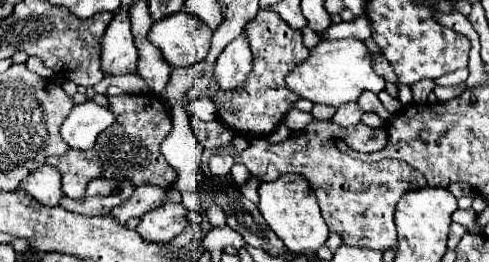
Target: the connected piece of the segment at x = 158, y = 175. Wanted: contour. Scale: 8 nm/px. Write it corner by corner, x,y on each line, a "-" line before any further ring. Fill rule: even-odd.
122,93
108,95
108,109
116,115
114,125
106,129
96,141
94,149
78,151
70,149
66,157
52,157
48,165
54,165
62,175
62,191
70,199
82,199
86,193
86,185
94,177
126,177
134,181
134,185
156,183
162,187
170,187
178,181
176,169
162,157
160,143
170,133
172,121
160,95
156,93

